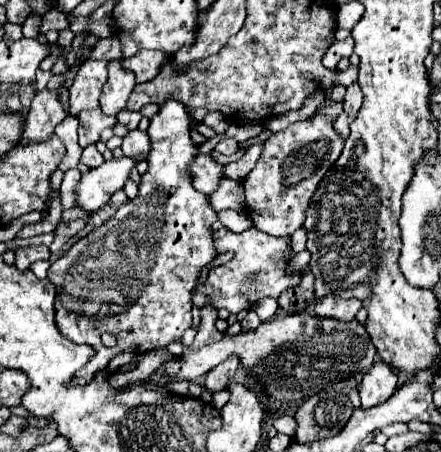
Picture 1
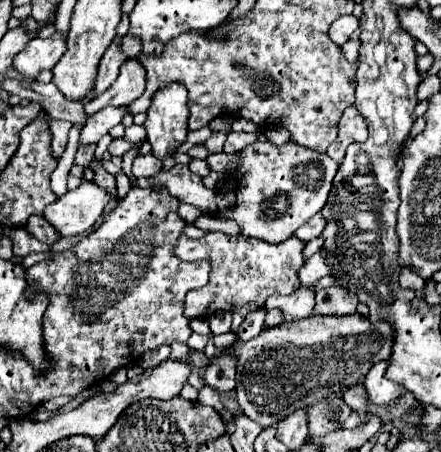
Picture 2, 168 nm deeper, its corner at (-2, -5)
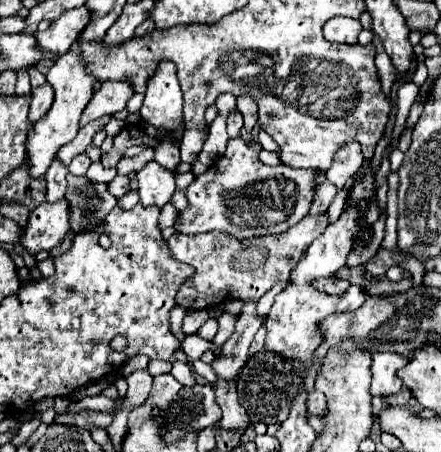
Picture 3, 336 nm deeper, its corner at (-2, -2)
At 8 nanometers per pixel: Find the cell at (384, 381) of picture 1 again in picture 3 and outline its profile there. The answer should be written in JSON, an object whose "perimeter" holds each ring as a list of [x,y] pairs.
{"perimeter":[[[377,352],[373,354],[373,382],[371,382],[371,394],[387,398],[391,394],[397,394],[403,386],[403,382],[397,378],[397,370],[407,364],[407,358],[395,354],[395,352]]]}

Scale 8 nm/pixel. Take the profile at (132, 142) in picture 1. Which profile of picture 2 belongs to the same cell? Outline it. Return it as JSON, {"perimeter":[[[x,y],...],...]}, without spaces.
{"perimeter":[[[153,153],[143,155],[143,157],[135,157],[135,161],[133,161],[133,175],[135,177],[151,179],[157,173],[161,173],[161,169],[163,169],[163,163]]]}

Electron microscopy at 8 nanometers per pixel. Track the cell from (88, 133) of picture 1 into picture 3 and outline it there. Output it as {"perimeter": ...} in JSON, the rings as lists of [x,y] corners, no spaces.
{"perimeter":[[[87,154],[75,156],[75,158],[73,158],[73,162],[69,164],[69,172],[71,172],[71,174],[77,174],[77,176],[83,176],[83,174],[87,172],[89,164],[91,164],[91,160],[89,160],[89,156],[87,156]]]}

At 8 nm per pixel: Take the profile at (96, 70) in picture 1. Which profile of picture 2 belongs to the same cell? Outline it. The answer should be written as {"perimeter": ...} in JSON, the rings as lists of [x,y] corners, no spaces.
{"perimeter":[[[115,35],[113,43],[107,47],[105,55],[101,57],[101,63],[99,63],[99,75],[97,75],[97,81],[93,85],[93,93],[95,95],[101,95],[119,75],[119,69],[121,65],[127,61],[125,53],[121,51],[121,35]]]}

